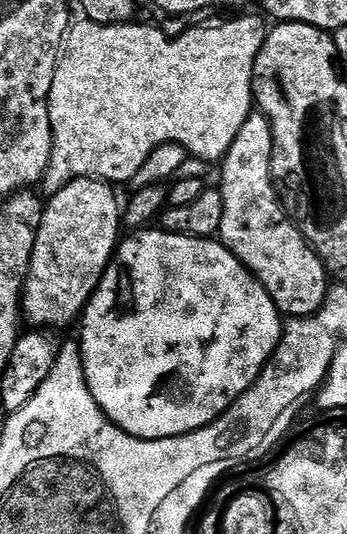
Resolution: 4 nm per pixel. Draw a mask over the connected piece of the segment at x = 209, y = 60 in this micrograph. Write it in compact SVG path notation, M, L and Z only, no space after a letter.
M240 16L237 20L228 20L225 24L216 24L213 28L192 28L189 32L184 32L181 36L176 36L171 40L166 33L160 28L151 28L148 24L136 24L137 22L129 22L127 24L95 24L93 20L85 20L83 18L77 19L76 24L73 23L68 29L68 35L64 41L64 47L60 54L60 61L56 63L56 73L54 74L54 82L50 90L50 98L48 99L48 109L50 110L50 126L52 127L52 153L50 154L50 162L48 169L44 172L42 181L42 189L44 188L43 195L51 198L56 193L61 192L70 182L75 180L83 180L85 178L95 178L105 182L111 182L113 185L121 186L120 184L127 185L134 178L134 174L138 174L138 170L142 170L142 166L146 162L146 158L150 158L150 154L157 151L161 146L168 146L164 144L172 144L171 146L179 146L188 151L189 157L196 157L198 159L207 160L209 162L223 161L224 155L230 150L230 146L234 142L234 138L238 138L238 130L242 130L242 122L246 122L246 118L254 111L254 97L252 94L252 71L256 65L258 54L262 50L264 40L268 37L269 29L264 28L264 24L256 16Z

